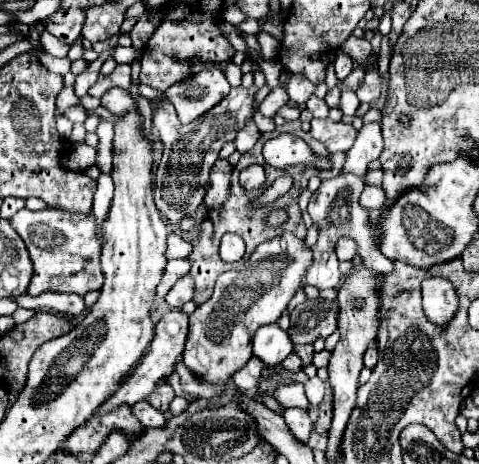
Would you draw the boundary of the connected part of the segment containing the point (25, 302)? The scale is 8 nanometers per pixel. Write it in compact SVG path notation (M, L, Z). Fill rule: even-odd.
M24 293L22 297L16 299L16 303L26 309L44 309L44 307L56 309L68 317L76 317L86 309L82 295L62 295L62 293L42 293L38 297Z

